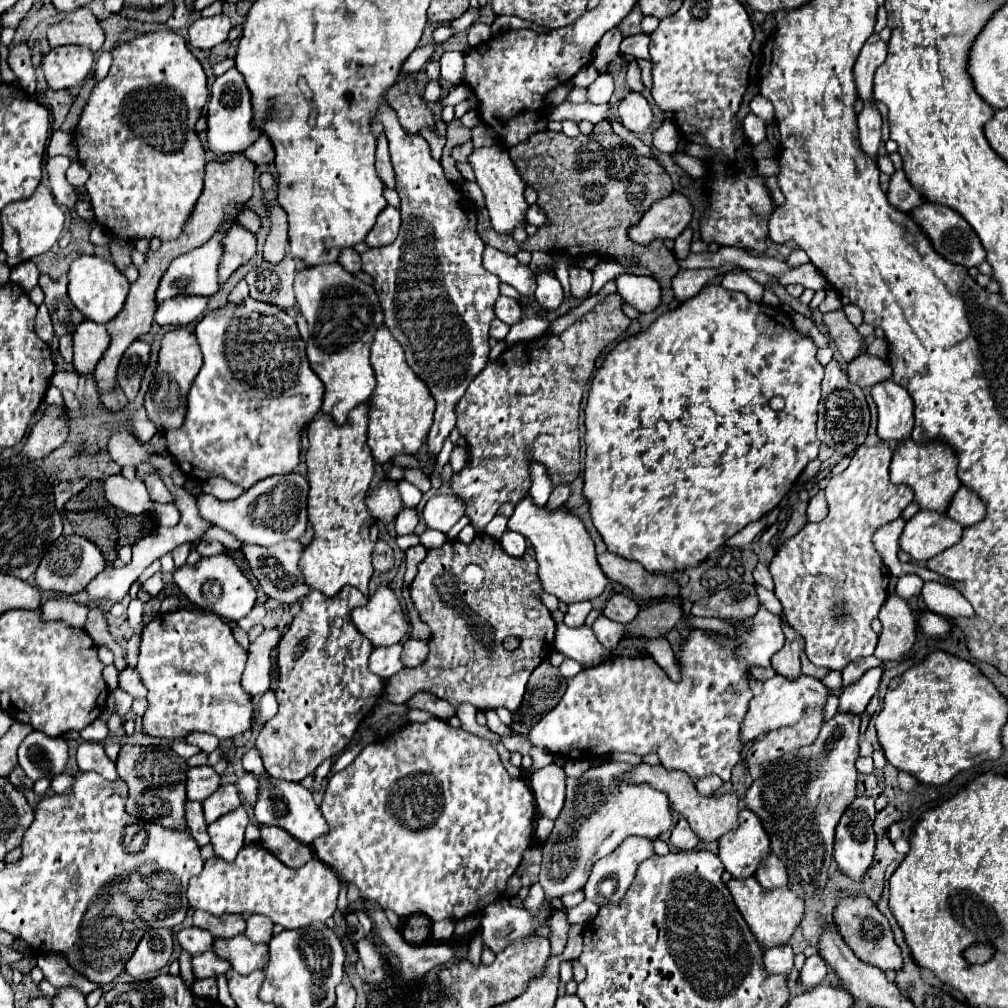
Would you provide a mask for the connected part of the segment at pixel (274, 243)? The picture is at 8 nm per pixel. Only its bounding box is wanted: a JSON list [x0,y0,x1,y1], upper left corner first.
[263,206,287,264]

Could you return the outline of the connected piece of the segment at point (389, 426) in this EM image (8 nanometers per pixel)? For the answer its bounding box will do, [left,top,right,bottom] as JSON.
[367,328,435,464]

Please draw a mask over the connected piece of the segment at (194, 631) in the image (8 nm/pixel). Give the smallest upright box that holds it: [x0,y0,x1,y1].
[137,610,255,738]

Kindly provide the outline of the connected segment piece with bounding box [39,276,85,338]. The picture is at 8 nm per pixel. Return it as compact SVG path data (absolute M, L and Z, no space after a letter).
M41 276L39 278L39 286L43 288L45 294L45 304L49 308L53 326L55 326L55 334L61 338L65 336L65 332L73 334L77 330L77 326L85 320L83 314L71 304L69 296L67 296L67 278L61 280L51 280L49 276Z

